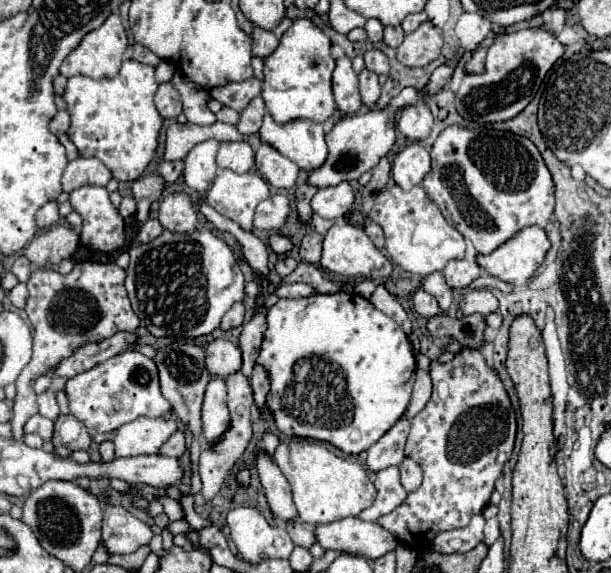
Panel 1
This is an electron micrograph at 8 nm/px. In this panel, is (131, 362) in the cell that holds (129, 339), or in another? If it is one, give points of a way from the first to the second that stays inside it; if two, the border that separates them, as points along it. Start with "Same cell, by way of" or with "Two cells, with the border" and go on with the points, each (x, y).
Two cells, with the border (67, 380), (79, 375), (81, 372), (90, 371), (97, 364), (104, 363), (105, 360), (129, 350)

